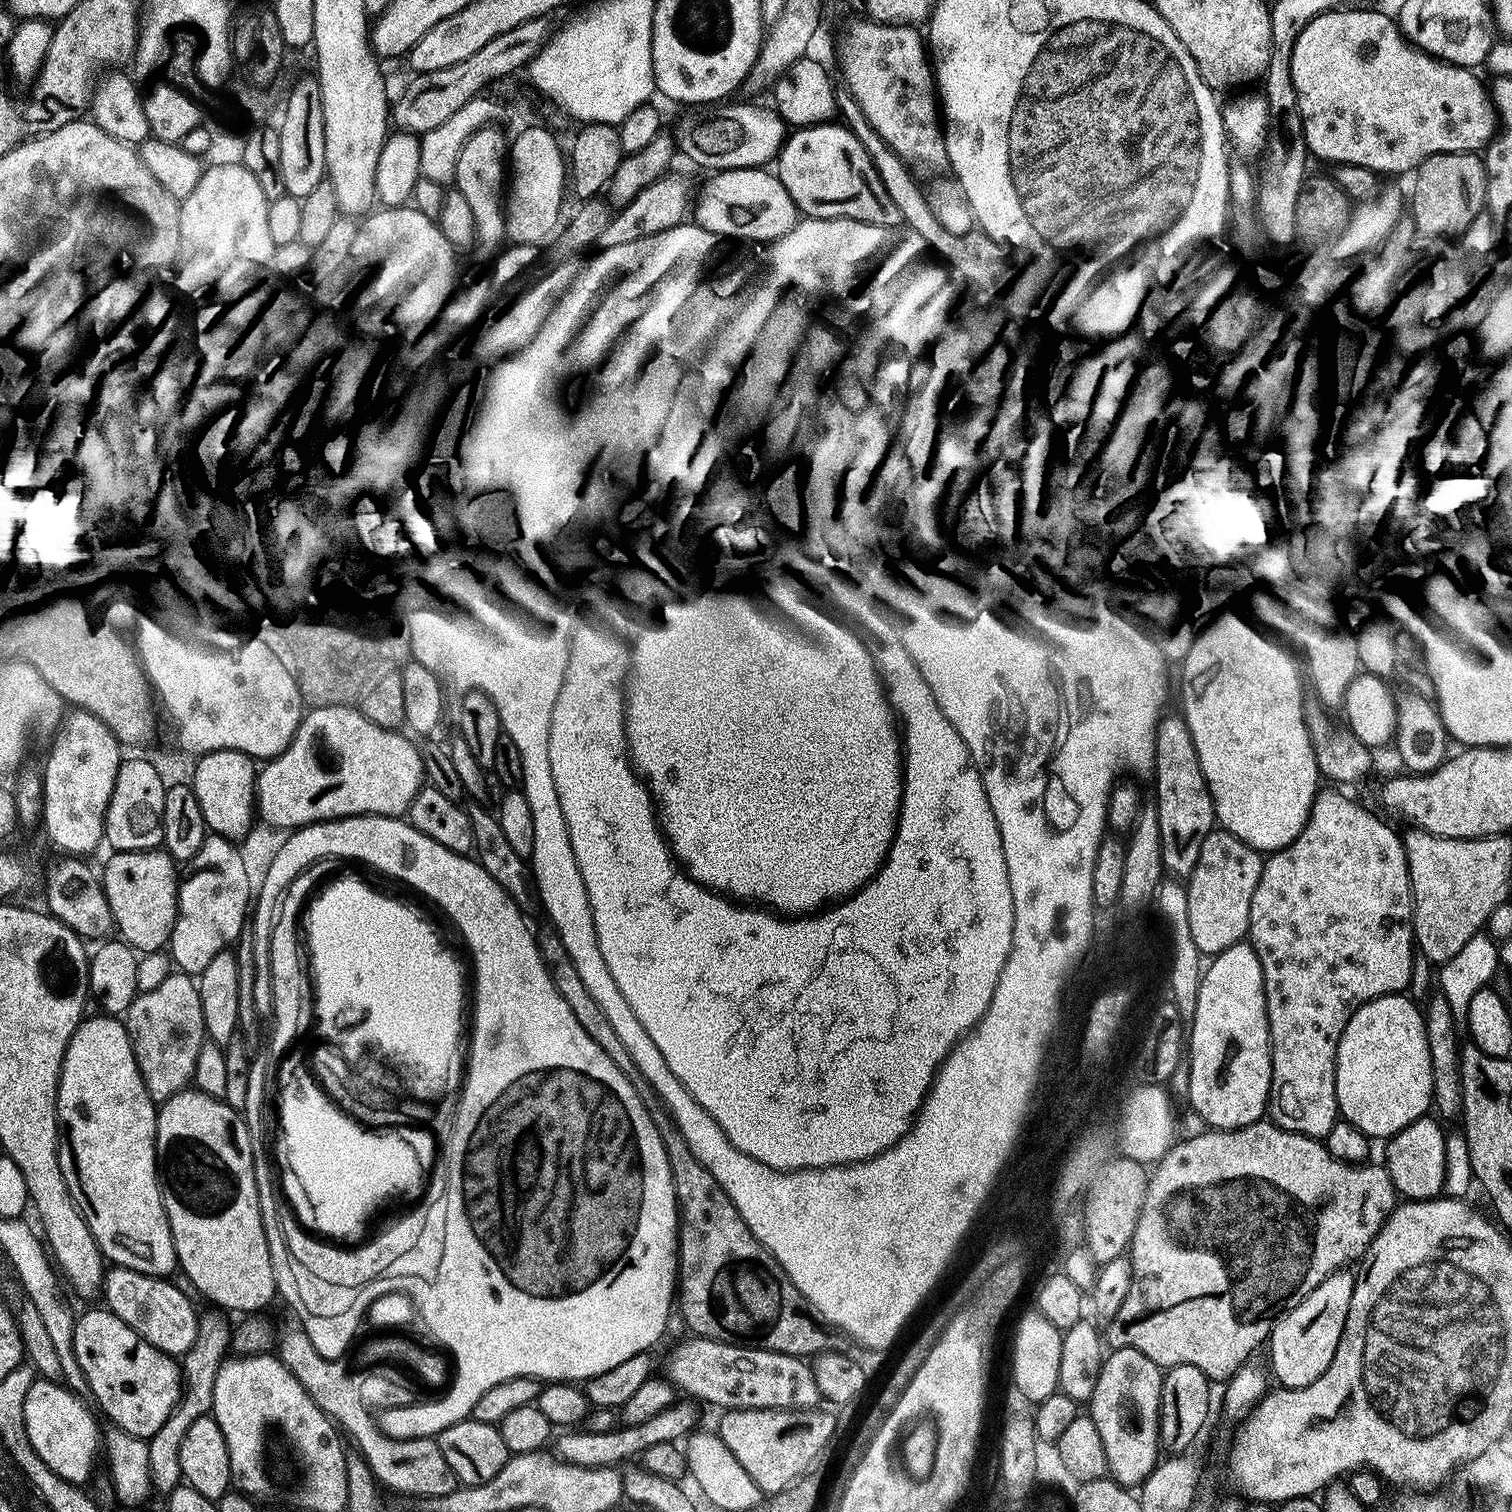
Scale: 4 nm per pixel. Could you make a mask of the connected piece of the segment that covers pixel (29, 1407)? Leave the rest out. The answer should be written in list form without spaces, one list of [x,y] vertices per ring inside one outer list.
[[[37,1378],[30,1386],[30,1394],[26,1394],[24,1407],[26,1434],[30,1434],[30,1446],[38,1450],[38,1458],[42,1458],[54,1474],[66,1478],[66,1482],[81,1486],[87,1485],[92,1476],[92,1463],[102,1452],[102,1428],[100,1432],[91,1410],[84,1403],[63,1383]]]

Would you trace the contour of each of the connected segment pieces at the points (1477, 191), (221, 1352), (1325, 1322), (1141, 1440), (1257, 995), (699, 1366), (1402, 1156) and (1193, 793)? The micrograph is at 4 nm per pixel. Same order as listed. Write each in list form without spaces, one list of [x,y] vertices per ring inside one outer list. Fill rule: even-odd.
[[[1439,152],[1430,158],[1426,158],[1414,170],[1414,177],[1416,181],[1412,184],[1412,200],[1410,196],[1410,215],[1414,218],[1416,223],[1417,233],[1423,234],[1425,232],[1428,236],[1444,236],[1440,238],[1460,238],[1463,237],[1466,226],[1470,226],[1470,222],[1474,222],[1474,218],[1478,218],[1478,214],[1485,211],[1486,201],[1488,198],[1488,179],[1486,178],[1486,170],[1484,169],[1483,159],[1474,152]]]
[[[212,1311],[216,1312],[203,1313],[203,1315],[200,1316],[198,1338],[194,1342],[194,1346],[192,1346],[188,1352],[184,1353],[182,1357],[182,1395],[180,1401],[176,1403],[176,1409],[170,1414],[170,1418],[166,1422],[162,1422],[162,1430],[158,1430],[148,1440],[150,1478],[152,1479],[152,1487],[157,1493],[167,1494],[173,1492],[175,1488],[181,1487],[180,1451],[182,1450],[182,1438],[186,1438],[186,1430],[190,1430],[190,1426],[194,1426],[194,1422],[198,1422],[198,1418],[202,1418],[211,1413],[212,1403],[214,1402],[214,1382],[218,1378],[220,1365],[224,1363],[230,1352],[233,1325],[231,1323],[228,1324],[227,1318],[224,1317],[227,1315],[225,1315],[223,1311]]]
[[[1337,1269],[1319,1283],[1298,1306],[1281,1316],[1272,1327],[1268,1339],[1271,1373],[1275,1381],[1286,1388],[1305,1388],[1326,1372],[1333,1361],[1349,1317],[1350,1300],[1356,1285],[1355,1273]]]
[[[1133,1348],[1115,1349],[1105,1359],[1102,1374],[1098,1374],[1098,1386],[1094,1386],[1090,1401],[1090,1418],[1098,1426],[1098,1438],[1102,1438],[1107,1471],[1118,1484],[1140,1486],[1161,1459],[1160,1387],[1163,1384],[1160,1365]]]
[[[1241,942],[1230,946],[1225,952],[1219,952],[1217,956],[1211,957],[1212,964],[1203,969],[1200,985],[1197,990],[1197,1009],[1194,1010],[1194,1018],[1190,1027],[1190,1035],[1186,1040],[1186,1063],[1188,1066],[1188,1086],[1186,1095],[1192,1103],[1192,1108],[1205,1120],[1207,1127],[1212,1130],[1223,1130],[1226,1128],[1241,1128],[1247,1124],[1253,1124],[1255,1120],[1265,1115],[1268,1107],[1268,1091],[1272,1088],[1272,1039],[1268,1029],[1268,1007],[1266,1006],[1266,994],[1264,993],[1264,975],[1262,966],[1258,962],[1258,954],[1252,949],[1251,944]]]
[[[704,1337],[688,1340],[673,1350],[666,1379],[673,1388],[681,1393],[688,1392],[697,1401],[704,1400],[720,1406],[722,1410],[732,1411],[768,1408],[812,1410],[822,1400],[813,1367],[799,1356]]]
[[[1431,1115],[1420,1116],[1410,1126],[1406,1126],[1396,1136],[1387,1141],[1383,1167],[1388,1169],[1397,1193],[1405,1201],[1434,1200],[1444,1192],[1446,1178],[1446,1128],[1439,1119],[1431,1120]]]
[[[1161,715],[1156,726],[1156,762],[1154,777],[1156,776],[1156,808],[1154,815],[1160,827],[1160,841],[1162,842],[1162,862],[1169,873],[1187,878],[1191,876],[1194,866],[1198,862],[1198,854],[1202,850],[1202,842],[1214,830],[1217,823],[1216,807],[1212,804],[1212,795],[1208,793],[1208,784],[1198,762],[1196,747],[1188,729],[1188,723],[1183,715]]]

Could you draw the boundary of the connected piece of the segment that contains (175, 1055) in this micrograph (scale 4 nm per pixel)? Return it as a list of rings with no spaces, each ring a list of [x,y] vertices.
[[[172,970],[154,990],[139,993],[131,1011],[140,1012],[140,1024],[130,1028],[133,1041],[138,1042],[135,1049],[140,1077],[153,1102],[166,1101],[192,1084],[198,1054],[206,1043],[197,981],[187,972]]]

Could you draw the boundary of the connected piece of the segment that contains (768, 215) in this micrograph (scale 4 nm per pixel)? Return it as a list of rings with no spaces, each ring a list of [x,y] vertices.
[[[767,167],[763,168],[726,168],[717,171],[704,184],[704,193],[699,193],[694,204],[694,220],[718,238],[729,236],[735,242],[775,242],[782,239],[798,222],[798,211],[794,200],[787,193],[777,173]]]

